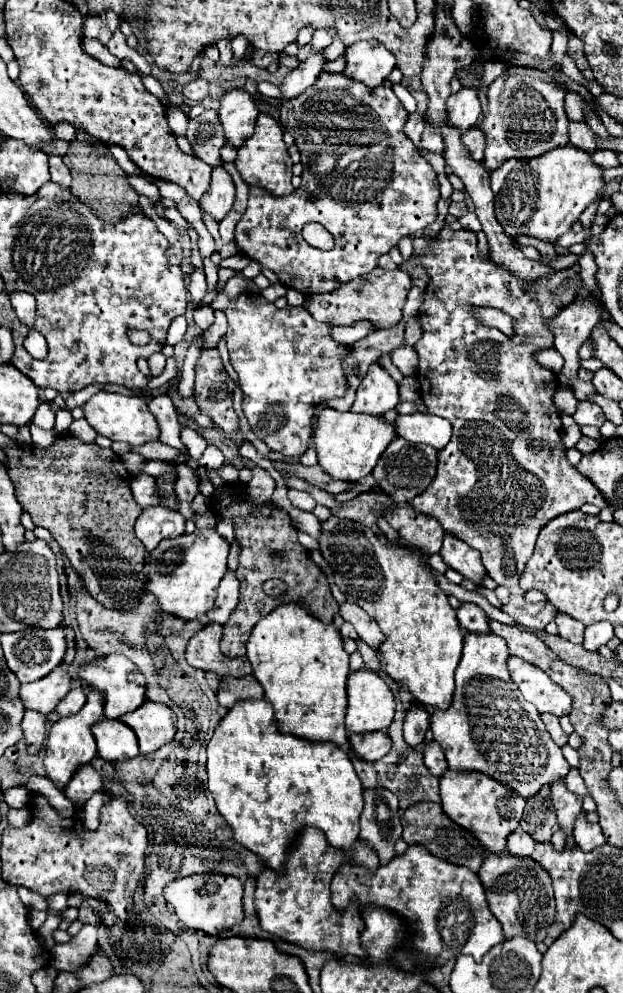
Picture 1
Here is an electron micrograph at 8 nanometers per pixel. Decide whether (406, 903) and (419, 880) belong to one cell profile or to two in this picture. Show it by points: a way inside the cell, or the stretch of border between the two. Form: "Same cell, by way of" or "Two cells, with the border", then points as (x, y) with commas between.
Same cell, by way of (411, 893)

